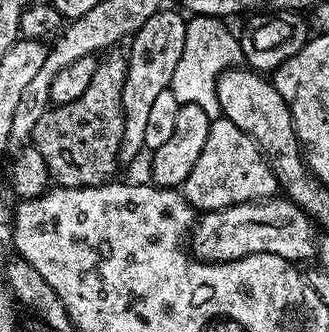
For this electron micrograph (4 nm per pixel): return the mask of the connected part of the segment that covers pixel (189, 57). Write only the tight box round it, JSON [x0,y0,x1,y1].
[171,16,242,118]

